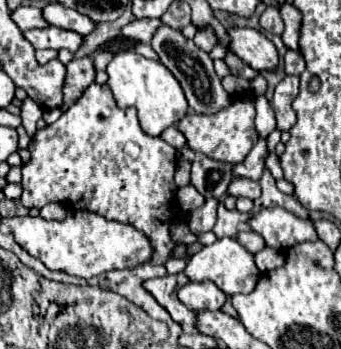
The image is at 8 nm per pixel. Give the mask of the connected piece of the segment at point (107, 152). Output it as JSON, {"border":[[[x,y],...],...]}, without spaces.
{"border":[[[89,85],[85,93],[73,103],[53,125],[37,129],[29,143],[31,159],[21,165],[23,171],[23,195],[21,203],[31,209],[41,209],[43,205],[57,201],[65,203],[73,211],[93,211],[105,219],[127,223],[137,227],[151,243],[153,255],[149,265],[165,265],[169,257],[187,259],[187,245],[175,243],[171,237],[173,223],[185,223],[187,213],[177,205],[177,185],[173,181],[177,157],[175,149],[161,137],[145,135],[137,121],[137,111],[133,107],[119,109],[113,93],[107,85]]]}

